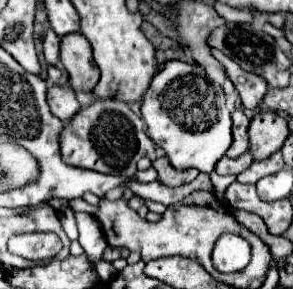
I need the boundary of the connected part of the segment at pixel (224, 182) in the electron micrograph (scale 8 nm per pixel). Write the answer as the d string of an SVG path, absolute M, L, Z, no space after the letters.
M211 173L211 181L213 181L213 185L215 185L215 189L217 189L217 197L223 201L223 197L221 197L221 193L235 181L235 175L219 175L219 173Z

